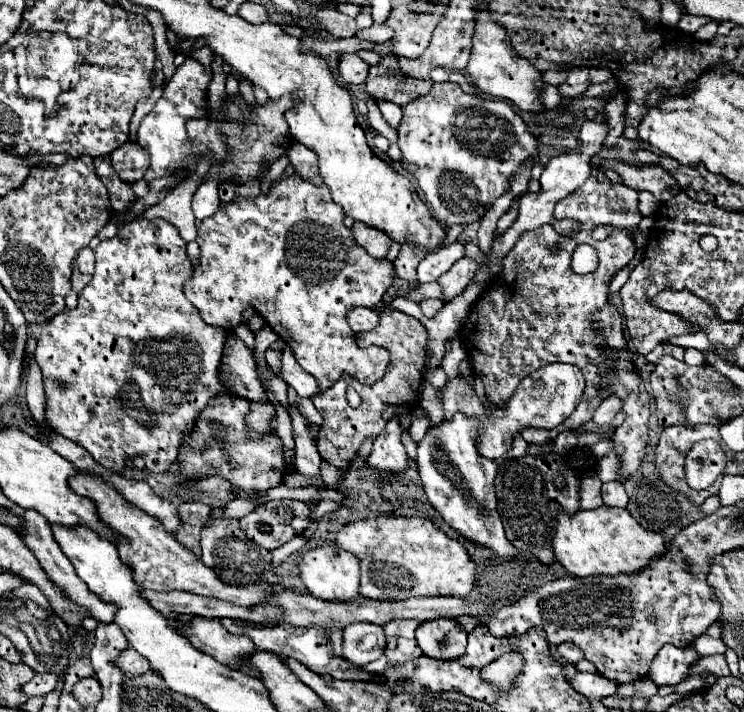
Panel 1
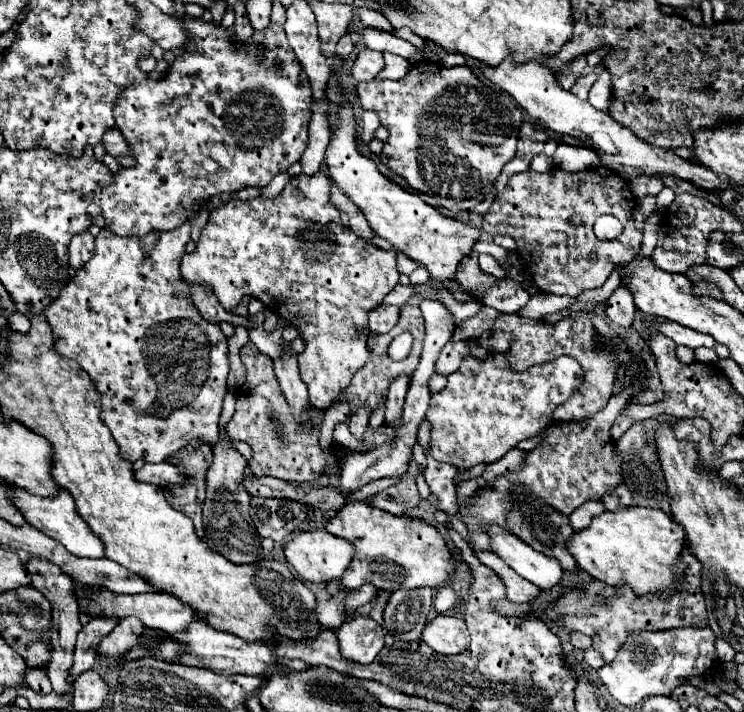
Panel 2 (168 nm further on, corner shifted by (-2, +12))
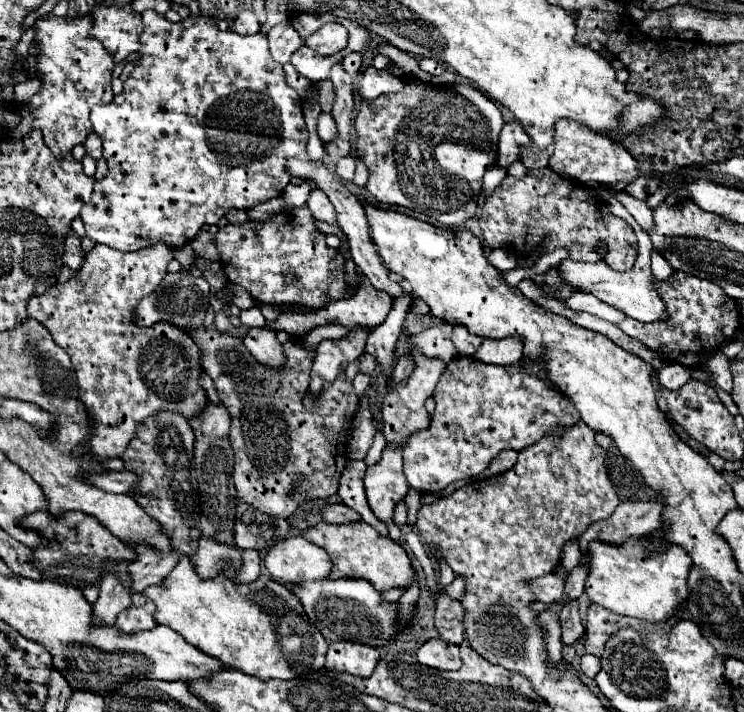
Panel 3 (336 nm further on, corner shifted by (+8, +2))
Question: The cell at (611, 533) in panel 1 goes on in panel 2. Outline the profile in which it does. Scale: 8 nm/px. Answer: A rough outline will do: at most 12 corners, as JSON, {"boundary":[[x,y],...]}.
{"boundary":[[662,510],[602,512],[566,548],[636,596],[672,594],[684,528]]}

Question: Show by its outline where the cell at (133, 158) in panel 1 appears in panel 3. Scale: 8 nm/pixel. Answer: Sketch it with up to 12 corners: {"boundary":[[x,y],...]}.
{"boundary":[[96,132],[86,138],[84,148],[94,160],[102,158],[102,142]]}

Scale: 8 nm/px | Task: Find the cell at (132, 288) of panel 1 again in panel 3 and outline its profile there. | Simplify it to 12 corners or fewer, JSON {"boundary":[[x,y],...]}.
{"boundary":[[96,244],[30,298],[72,360],[90,446],[122,456],[158,412],[208,404],[202,352],[138,302],[176,248]]}

